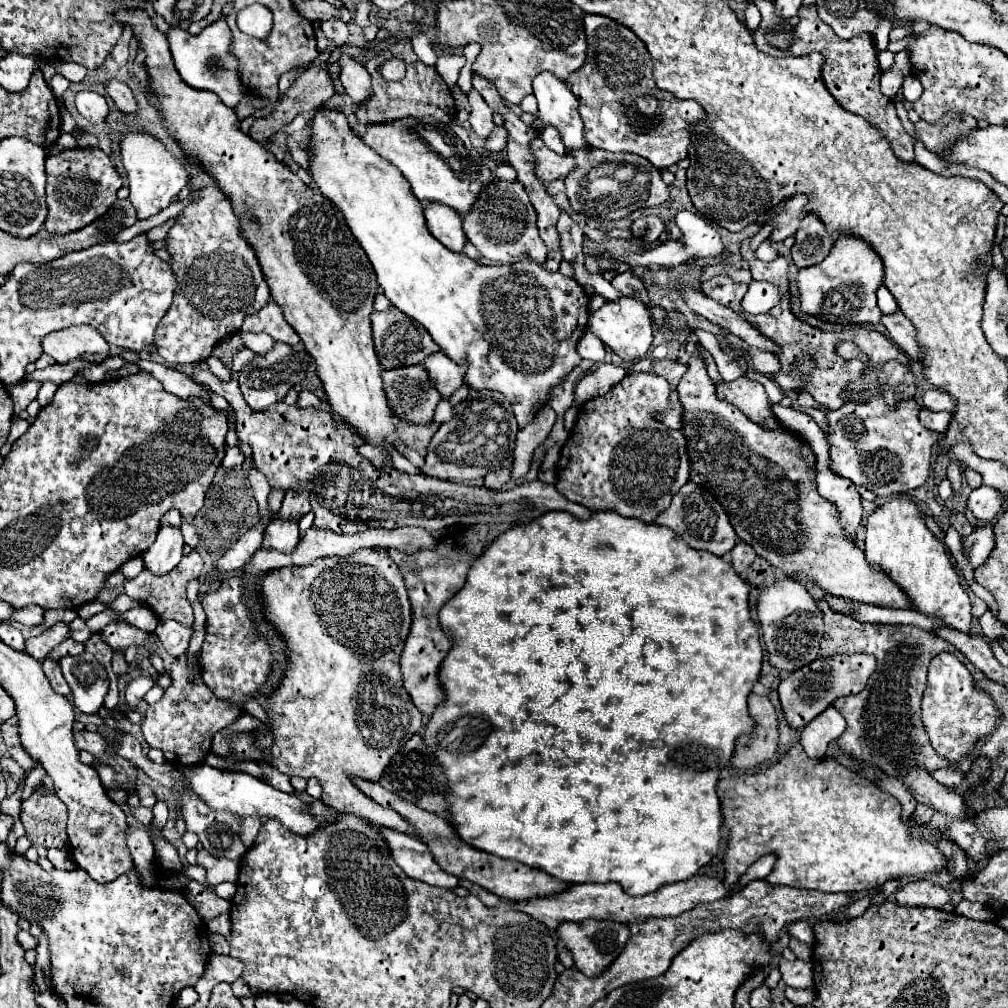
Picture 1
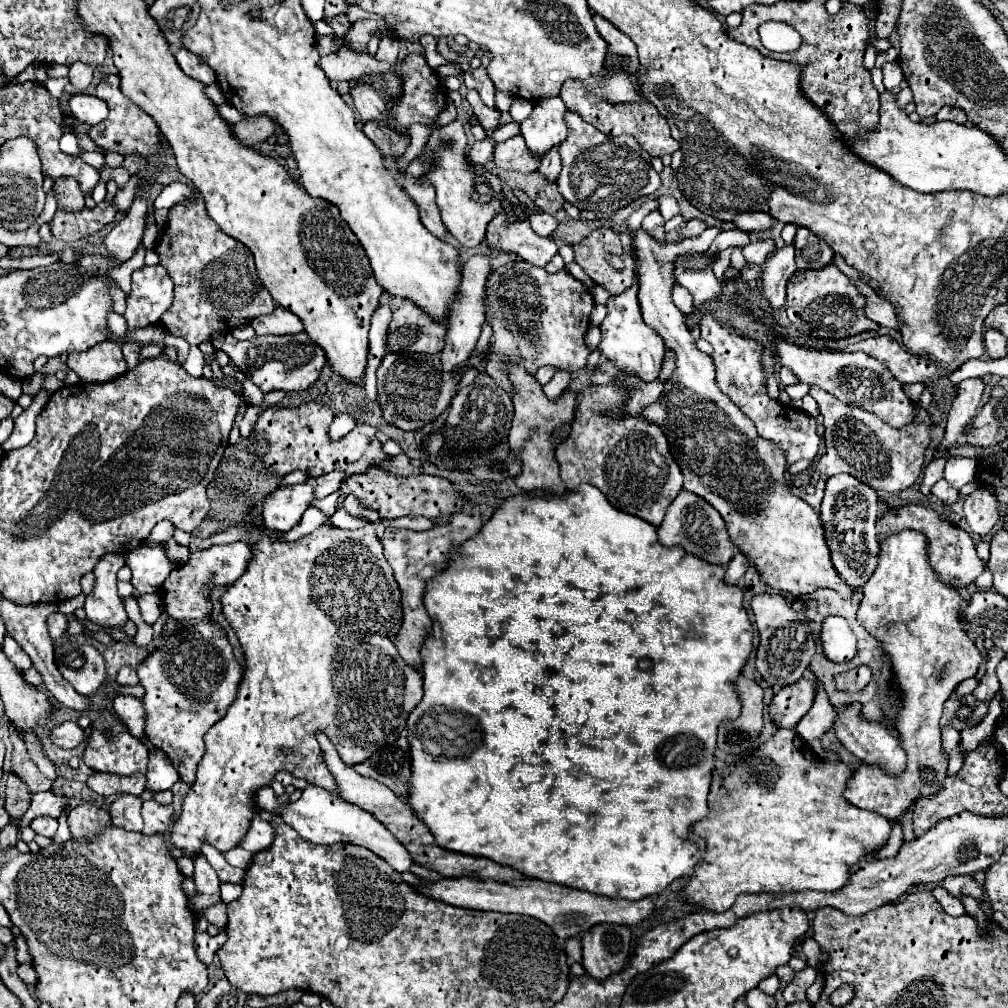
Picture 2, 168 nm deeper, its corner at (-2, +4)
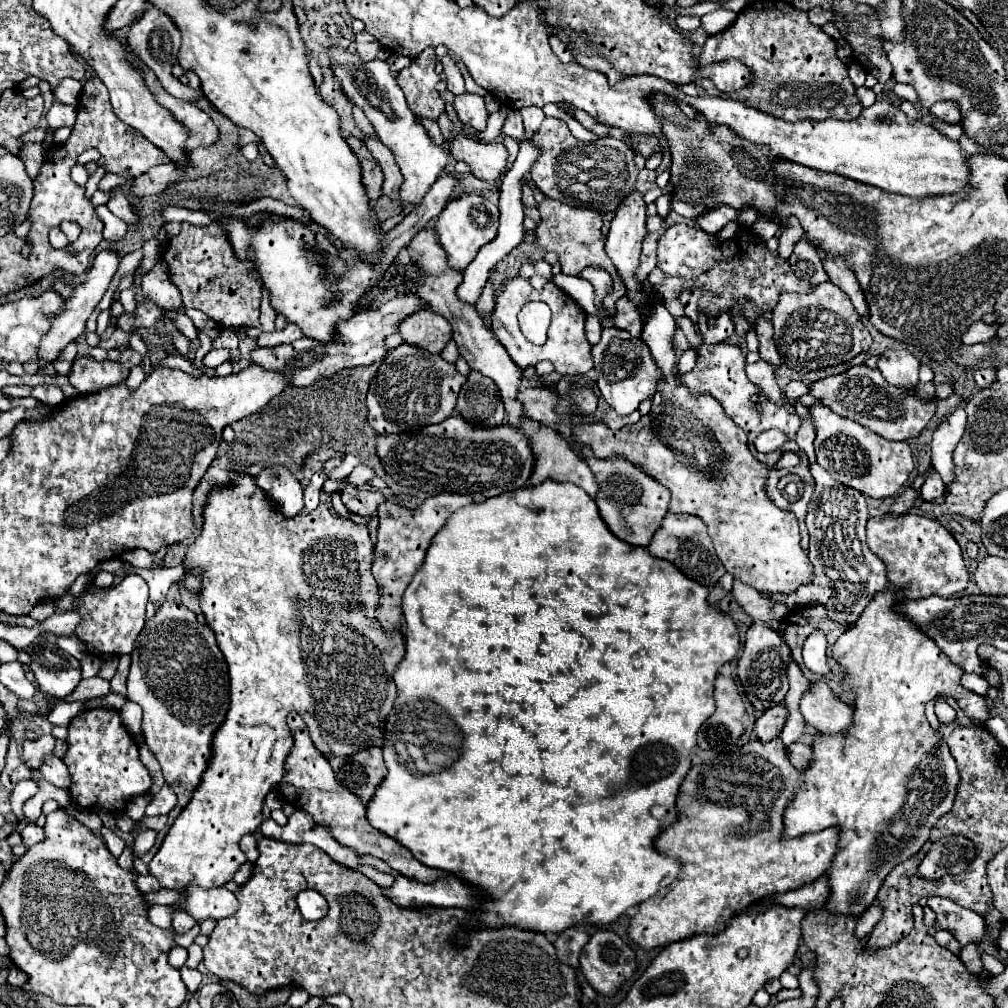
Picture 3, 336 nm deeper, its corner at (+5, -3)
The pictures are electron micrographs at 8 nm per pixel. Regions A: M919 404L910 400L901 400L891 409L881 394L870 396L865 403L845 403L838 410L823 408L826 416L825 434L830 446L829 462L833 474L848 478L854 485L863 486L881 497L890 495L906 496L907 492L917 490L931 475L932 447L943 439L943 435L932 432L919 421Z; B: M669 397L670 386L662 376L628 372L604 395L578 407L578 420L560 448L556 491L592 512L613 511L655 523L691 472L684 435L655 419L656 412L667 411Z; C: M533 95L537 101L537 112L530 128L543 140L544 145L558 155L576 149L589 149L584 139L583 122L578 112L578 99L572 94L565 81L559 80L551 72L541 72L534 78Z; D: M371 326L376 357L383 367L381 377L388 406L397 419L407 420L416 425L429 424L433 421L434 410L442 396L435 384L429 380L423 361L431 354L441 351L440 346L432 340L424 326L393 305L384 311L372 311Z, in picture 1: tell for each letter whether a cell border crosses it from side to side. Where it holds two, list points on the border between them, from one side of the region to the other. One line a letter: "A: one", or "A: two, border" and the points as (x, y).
A: one
B: one
C: two, border (539, 133), (548, 125), (551, 125), (559, 134), (564, 147), (568, 151)
D: two, border (422, 363), (402, 365), (383, 369)

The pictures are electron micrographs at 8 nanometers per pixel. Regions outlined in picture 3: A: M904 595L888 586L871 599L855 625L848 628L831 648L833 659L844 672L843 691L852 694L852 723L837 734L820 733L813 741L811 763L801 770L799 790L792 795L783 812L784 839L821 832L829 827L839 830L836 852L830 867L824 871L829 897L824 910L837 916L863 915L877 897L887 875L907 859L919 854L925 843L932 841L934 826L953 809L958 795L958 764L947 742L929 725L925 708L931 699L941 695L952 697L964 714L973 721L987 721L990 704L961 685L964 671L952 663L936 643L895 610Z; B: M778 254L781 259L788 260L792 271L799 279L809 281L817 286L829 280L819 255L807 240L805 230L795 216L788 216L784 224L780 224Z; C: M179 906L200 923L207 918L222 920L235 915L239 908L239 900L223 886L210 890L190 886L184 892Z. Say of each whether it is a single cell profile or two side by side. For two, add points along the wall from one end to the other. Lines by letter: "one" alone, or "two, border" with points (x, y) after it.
A: one
B: two, border (806, 238), (801, 238), (793, 246), (788, 259)
C: one

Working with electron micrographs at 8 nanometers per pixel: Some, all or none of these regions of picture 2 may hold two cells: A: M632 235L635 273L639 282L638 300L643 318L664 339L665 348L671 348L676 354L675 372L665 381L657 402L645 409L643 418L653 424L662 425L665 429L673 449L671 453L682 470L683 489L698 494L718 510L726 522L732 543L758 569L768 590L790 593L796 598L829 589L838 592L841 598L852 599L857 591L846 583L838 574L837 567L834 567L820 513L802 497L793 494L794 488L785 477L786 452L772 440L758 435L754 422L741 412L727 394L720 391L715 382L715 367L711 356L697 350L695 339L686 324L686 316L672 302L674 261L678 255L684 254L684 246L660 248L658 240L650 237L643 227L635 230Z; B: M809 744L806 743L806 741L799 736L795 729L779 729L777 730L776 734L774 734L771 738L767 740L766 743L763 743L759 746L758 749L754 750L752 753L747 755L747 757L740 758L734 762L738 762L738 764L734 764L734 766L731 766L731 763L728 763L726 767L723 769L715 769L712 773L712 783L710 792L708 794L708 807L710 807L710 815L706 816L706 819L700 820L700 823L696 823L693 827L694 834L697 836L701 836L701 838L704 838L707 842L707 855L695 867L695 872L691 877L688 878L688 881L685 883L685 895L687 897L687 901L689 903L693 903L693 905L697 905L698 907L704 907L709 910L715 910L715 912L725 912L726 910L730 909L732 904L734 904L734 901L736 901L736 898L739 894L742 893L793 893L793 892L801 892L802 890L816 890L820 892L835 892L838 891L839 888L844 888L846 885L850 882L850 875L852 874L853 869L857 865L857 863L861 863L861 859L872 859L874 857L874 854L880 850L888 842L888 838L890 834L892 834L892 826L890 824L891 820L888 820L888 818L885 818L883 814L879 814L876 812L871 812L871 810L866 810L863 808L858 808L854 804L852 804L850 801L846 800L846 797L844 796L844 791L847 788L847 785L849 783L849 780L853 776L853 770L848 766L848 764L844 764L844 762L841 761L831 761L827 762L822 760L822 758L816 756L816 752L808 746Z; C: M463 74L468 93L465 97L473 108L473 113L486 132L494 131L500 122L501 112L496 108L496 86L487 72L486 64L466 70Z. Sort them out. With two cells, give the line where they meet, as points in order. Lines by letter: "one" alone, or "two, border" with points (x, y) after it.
A: one
B: one
C: two, border (469, 89), (473, 88), (489, 107), (495, 108)

